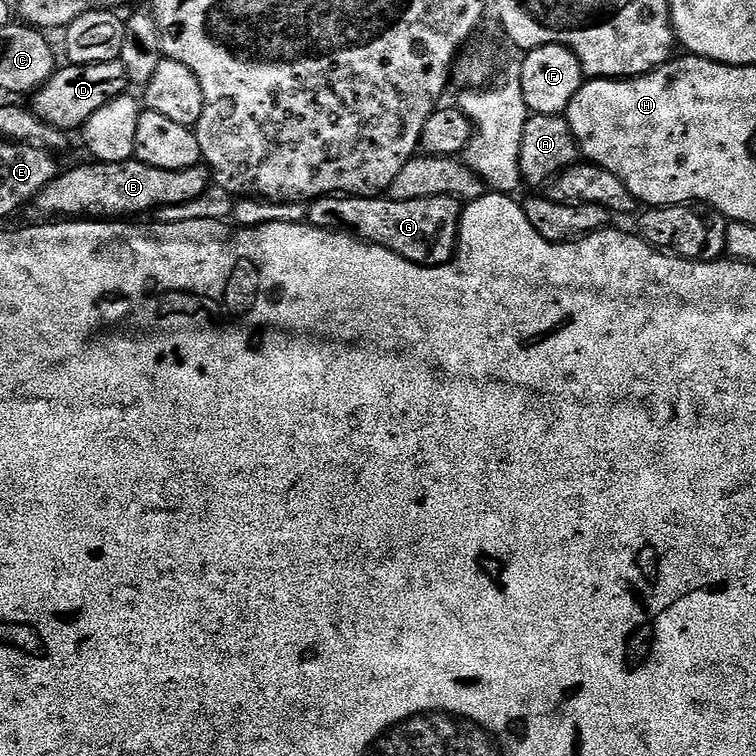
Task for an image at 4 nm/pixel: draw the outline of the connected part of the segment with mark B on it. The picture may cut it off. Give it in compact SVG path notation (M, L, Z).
M135 158L126 162L87 162L88 164L80 164L77 168L72 168L69 172L61 171L57 176L36 195L34 207L41 212L44 218L140 218L143 212L152 212L155 208L176 208L179 204L192 204L195 200L200 200L207 194L208 188L212 184L212 174L208 171L203 163L195 164L184 170L158 170L158 166L146 166L146 162Z

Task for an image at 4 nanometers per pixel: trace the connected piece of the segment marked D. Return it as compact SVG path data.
M120 60L98 62L97 64L69 64L57 67L54 75L35 92L31 93L30 111L39 120L46 122L52 128L58 128L65 134L83 129L90 114L102 110L106 102L125 95L129 91L126 66Z

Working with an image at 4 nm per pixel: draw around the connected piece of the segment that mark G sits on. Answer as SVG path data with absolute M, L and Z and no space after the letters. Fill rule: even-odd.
M320 196L306 208L307 223L322 230L347 232L367 244L377 244L424 268L447 264L460 233L461 201L455 196L427 196L393 200L378 196Z

